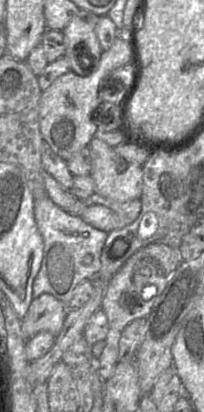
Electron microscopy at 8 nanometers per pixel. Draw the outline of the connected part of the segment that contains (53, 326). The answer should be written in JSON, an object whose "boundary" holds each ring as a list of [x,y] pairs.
{"boundary":[[[42,294],[33,299],[21,324],[24,338],[28,341],[41,331],[47,331],[57,337],[67,312],[67,304],[50,294]]]}

